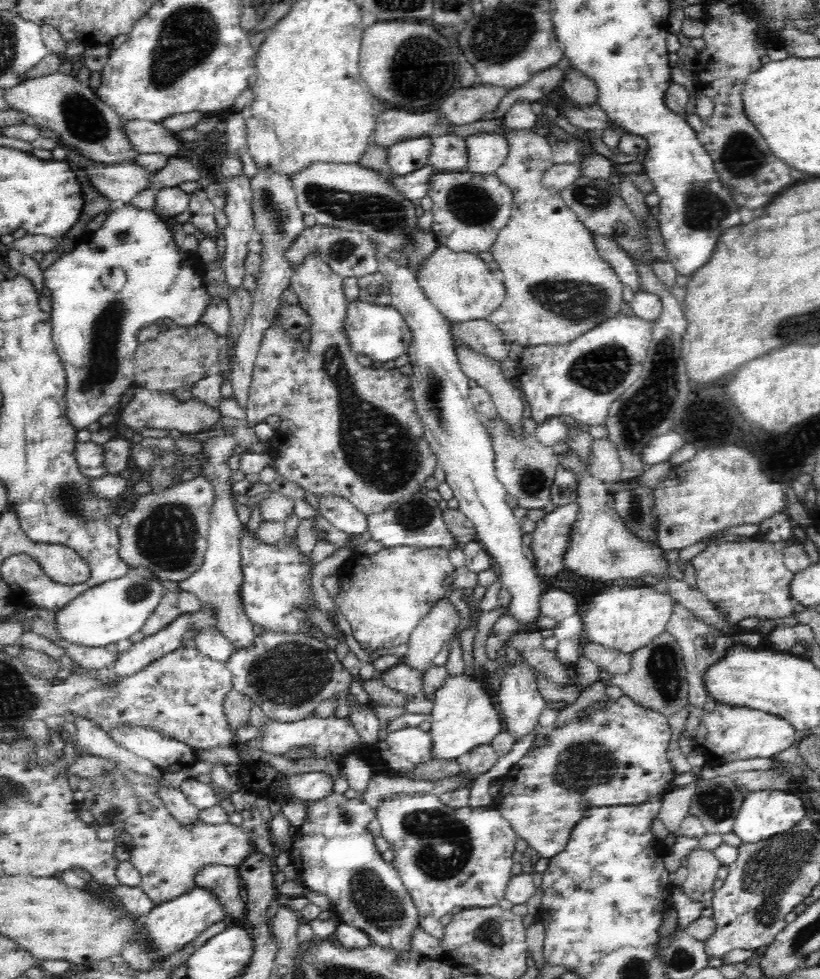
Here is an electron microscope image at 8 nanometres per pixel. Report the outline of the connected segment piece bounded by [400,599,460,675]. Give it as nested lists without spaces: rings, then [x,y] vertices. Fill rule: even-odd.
[[[447,599],[442,600],[412,631],[406,642],[408,650],[401,657],[400,663],[412,672],[423,675],[433,665],[443,644],[449,640],[459,618],[454,606]]]

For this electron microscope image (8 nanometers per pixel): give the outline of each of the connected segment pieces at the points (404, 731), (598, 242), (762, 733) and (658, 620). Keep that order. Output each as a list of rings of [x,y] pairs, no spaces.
[[[402,728],[396,732],[390,732],[386,738],[386,744],[390,746],[392,754],[398,756],[406,756],[406,760],[410,760],[412,764],[424,763],[428,760],[429,740],[428,732],[415,728]]]
[[[590,232],[594,241],[597,255],[617,274],[622,283],[630,286],[633,291],[638,291],[637,276],[633,268],[633,260],[628,251],[622,247],[612,236]]]
[[[716,701],[716,706],[700,716],[692,732],[692,750],[700,752],[706,764],[719,765],[748,758],[770,758],[796,742],[796,730],[784,718],[740,703]]]
[[[610,586],[596,592],[584,614],[584,637],[606,651],[633,655],[666,631],[672,615],[672,600],[649,587]]]

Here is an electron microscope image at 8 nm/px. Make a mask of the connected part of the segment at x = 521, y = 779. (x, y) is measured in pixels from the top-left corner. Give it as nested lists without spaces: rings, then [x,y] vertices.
[[[626,694],[610,700],[605,710],[592,714],[586,720],[574,720],[561,730],[547,734],[547,742],[526,753],[509,770],[503,779],[503,788],[496,796],[496,807],[520,838],[540,854],[552,859],[564,850],[572,827],[582,818],[582,806],[648,804],[656,798],[663,799],[676,788],[676,772],[668,758],[668,742],[672,733],[667,716],[656,712]]]

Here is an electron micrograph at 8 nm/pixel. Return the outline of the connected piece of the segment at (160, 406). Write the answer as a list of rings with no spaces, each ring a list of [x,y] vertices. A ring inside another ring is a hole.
[[[135,386],[120,410],[122,422],[134,431],[142,428],[176,429],[184,433],[198,433],[208,430],[220,418],[220,405],[212,405],[206,400],[190,398],[185,401],[174,400],[167,393],[156,393]]]

